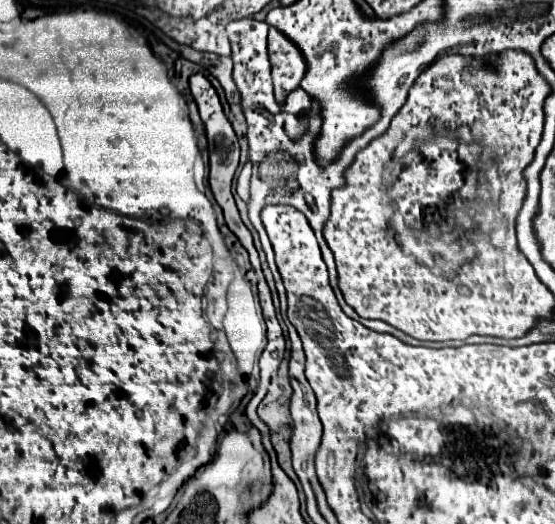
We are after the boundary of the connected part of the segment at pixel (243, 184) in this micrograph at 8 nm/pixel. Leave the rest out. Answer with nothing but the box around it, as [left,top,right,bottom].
[237,163,251,201]

